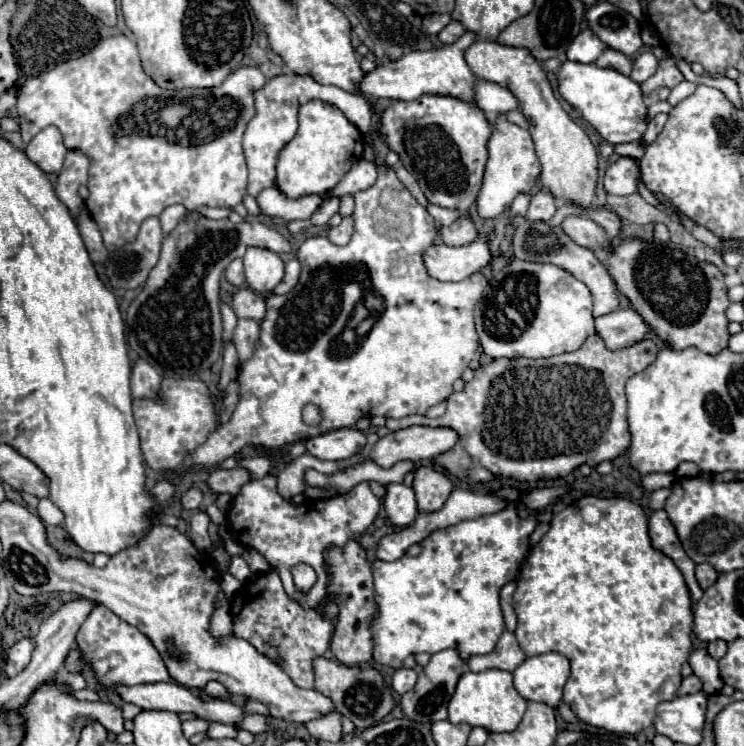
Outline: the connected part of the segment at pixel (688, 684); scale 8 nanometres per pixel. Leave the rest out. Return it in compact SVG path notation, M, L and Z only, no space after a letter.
M692 674L692 676L688 676L688 678L682 680L682 684L678 688L678 696L686 696L686 694L692 694L692 692L700 692L700 688L702 688L700 680Z

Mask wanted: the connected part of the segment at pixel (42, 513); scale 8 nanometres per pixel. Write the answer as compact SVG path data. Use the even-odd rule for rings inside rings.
M42 498L38 504L38 516L50 524L50 526L60 526L64 522L64 512L60 512L60 508L56 508L48 498Z

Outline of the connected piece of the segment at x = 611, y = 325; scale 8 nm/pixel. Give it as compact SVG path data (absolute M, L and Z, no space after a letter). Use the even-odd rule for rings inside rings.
M626 308L596 318L596 332L604 338L610 350L620 350L640 342L650 328L640 320L640 314L634 308Z

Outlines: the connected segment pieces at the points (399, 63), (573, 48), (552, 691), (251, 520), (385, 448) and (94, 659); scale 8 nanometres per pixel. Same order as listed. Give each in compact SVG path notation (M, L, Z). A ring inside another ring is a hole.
M466 32L460 40L448 46L440 46L428 52L410 52L398 60L376 66L372 72L366 72L358 82L358 90L370 98L390 98L390 100L416 100L422 94L448 94L460 100L472 102L474 92L474 74L470 72L464 52L476 40L476 34Z
M582 30L576 40L572 40L568 48L568 60L574 62L596 62L596 58L602 54L604 44L592 30Z
M558 652L526 658L514 670L514 688L526 700L556 708L562 700L562 688L570 676L570 662Z
M266 474L260 480L250 480L244 484L240 494L232 500L228 510L228 526L240 544L258 550L268 560L268 564L278 570L284 590L292 600L298 600L304 608L314 608L326 596L328 576L324 572L322 552L332 544L344 546L350 538L358 538L374 522L378 510L380 498L372 492L368 482L360 482L356 488L336 498L306 498L304 504L296 508L290 500L284 500L276 492L276 476ZM300 562L312 566L316 572L316 584L306 594L296 590L294 578L290 574L290 568Z
M408 426L386 434L376 442L370 456L382 468L390 468L398 460L432 460L454 448L458 432L452 428Z
M104 604L94 608L92 614L86 618L82 628L78 630L76 642L78 648L90 660L94 674L106 688L112 688L114 684L132 686L132 684L170 680L168 668L164 668L164 660L160 660L160 654L156 652L156 648L152 648L148 636L144 636L138 628L124 624L124 620L120 620L112 610L104 608Z

